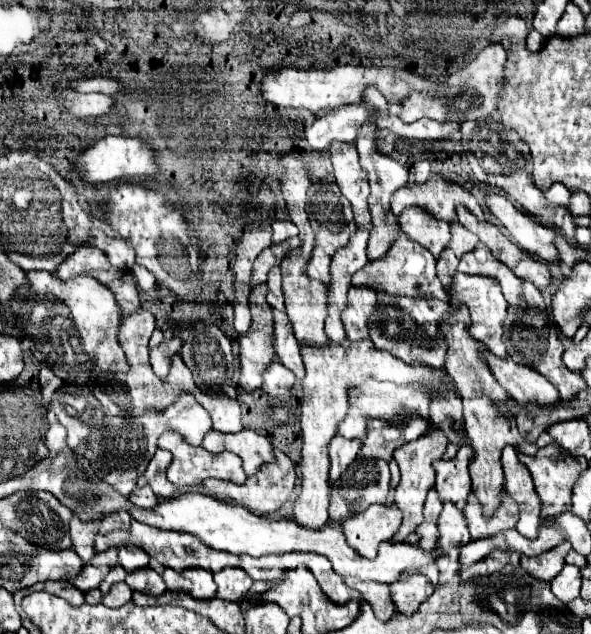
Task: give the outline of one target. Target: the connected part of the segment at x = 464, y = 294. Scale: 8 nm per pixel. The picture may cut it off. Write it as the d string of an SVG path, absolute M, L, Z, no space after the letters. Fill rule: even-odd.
M456 273L452 289L450 289L450 301L452 303L464 303L470 309L471 326L469 327L469 332L475 339L485 343L498 357L508 355L508 351L504 347L504 341L502 341L504 321L506 321L506 315L508 315L508 303L504 299L502 291L500 291L500 285L494 279L488 279L484 275ZM492 340L494 340L493 349Z

